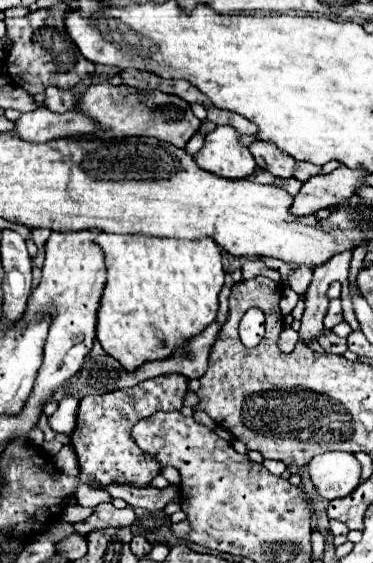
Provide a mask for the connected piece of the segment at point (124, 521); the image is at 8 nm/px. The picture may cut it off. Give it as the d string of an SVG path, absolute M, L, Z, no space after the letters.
M100 503L88 519L76 523L76 533L86 537L88 533L92 533L92 529L130 527L134 521L136 521L136 513L130 507L116 509L112 503Z

